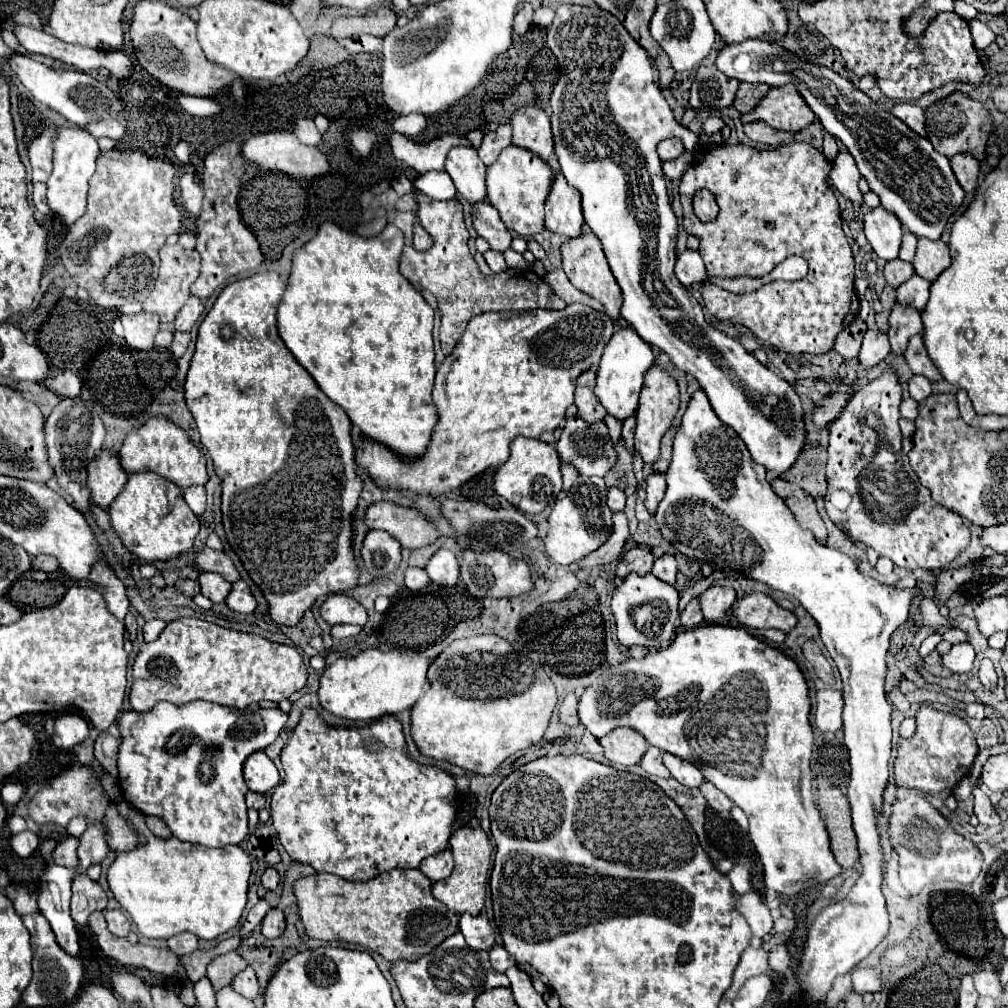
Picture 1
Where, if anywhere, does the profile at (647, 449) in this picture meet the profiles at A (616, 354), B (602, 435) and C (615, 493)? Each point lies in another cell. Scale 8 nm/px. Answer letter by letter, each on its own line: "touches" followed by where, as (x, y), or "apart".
A: touches (642, 386)
B: apart
C: apart

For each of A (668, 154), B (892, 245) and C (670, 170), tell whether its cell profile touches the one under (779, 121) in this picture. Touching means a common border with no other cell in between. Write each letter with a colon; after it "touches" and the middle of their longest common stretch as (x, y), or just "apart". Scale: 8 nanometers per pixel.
A: apart
B: apart
C: apart

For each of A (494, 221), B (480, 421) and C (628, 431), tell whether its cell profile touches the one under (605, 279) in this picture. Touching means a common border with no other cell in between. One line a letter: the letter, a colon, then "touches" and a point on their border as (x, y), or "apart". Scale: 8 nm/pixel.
A: apart
B: touches (609, 316)
C: apart

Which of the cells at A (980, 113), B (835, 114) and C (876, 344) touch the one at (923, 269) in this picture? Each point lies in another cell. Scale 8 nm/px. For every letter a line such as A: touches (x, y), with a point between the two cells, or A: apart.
A: apart
B: touches (929, 238)
C: apart

